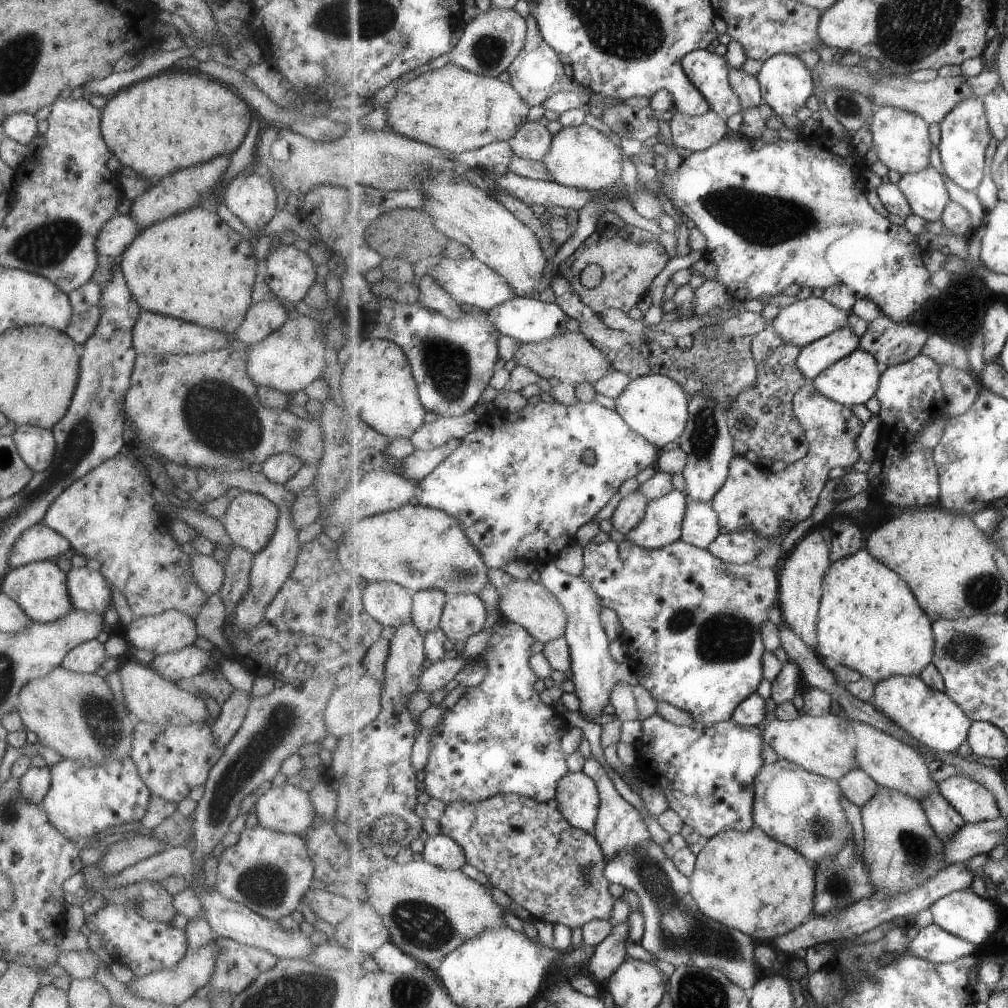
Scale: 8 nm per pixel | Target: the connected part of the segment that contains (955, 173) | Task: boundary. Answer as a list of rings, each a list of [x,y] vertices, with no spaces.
[[[973,95],[969,100],[960,102],[955,109],[939,124],[942,132],[939,153],[945,173],[949,179],[964,190],[975,192],[983,180],[987,146],[993,140],[992,130],[981,96]]]

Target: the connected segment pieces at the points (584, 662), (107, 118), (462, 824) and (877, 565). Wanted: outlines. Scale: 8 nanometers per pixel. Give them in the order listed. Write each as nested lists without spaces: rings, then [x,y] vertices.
[[[548,563],[539,567],[541,581],[552,590],[564,606],[568,614],[567,640],[572,650],[572,677],[575,694],[581,701],[580,714],[589,719],[597,718],[604,713],[604,708],[611,703],[612,690],[618,682],[626,682],[631,686],[639,685],[639,675],[628,663],[617,662],[611,654],[612,641],[606,633],[604,622],[600,617],[603,603],[593,587],[582,577],[568,575],[556,567],[556,563]]]
[[[165,70],[161,74],[141,79],[108,97],[100,111],[100,133],[111,154],[122,166],[132,168],[142,181],[152,176],[161,178],[177,169],[233,153],[241,144],[254,115],[252,108],[248,106],[237,92],[227,90],[225,85],[220,86],[217,80],[208,81],[189,72],[170,73]]]
[[[501,793],[495,796],[477,801],[476,803],[464,803],[455,801],[447,806],[444,817],[440,820],[442,833],[454,838],[466,852],[468,864],[474,866],[487,876],[491,887],[503,890],[515,903],[527,910],[531,919],[539,919],[552,925],[564,924],[571,928],[582,928],[594,918],[609,919],[612,917],[613,909],[615,909],[617,899],[611,896],[609,892],[610,880],[605,876],[604,870],[608,864],[604,850],[601,848],[600,842],[594,837],[593,832],[589,832],[576,826],[573,826],[568,818],[555,806],[554,803],[539,802],[531,797],[524,797],[520,794]]]
[[[866,546],[859,552],[853,553],[851,556],[839,559],[837,562],[832,562],[829,570],[827,570],[827,574],[824,576],[823,592],[820,604],[820,618],[817,623],[818,645],[816,646],[816,652],[825,662],[850,666],[861,672],[863,676],[872,678],[877,683],[895,675],[919,677],[923,670],[927,668],[927,665],[932,663],[936,649],[936,638],[932,627],[934,621],[927,612],[925,612],[924,607],[920,605],[910,584],[896,570],[893,570],[890,566],[877,560]]]

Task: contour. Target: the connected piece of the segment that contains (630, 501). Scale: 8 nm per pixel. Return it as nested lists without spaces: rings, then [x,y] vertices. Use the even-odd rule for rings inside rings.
[[[639,490],[628,494],[611,518],[613,527],[624,535],[629,534],[643,520],[650,502]]]

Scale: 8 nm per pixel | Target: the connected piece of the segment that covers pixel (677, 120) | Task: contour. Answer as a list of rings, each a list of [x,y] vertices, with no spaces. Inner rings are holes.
[[[713,109],[704,115],[674,114],[669,125],[674,145],[691,153],[715,146],[730,131],[725,119]]]

